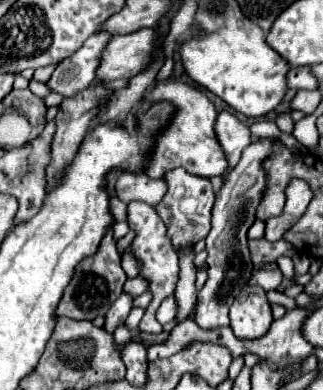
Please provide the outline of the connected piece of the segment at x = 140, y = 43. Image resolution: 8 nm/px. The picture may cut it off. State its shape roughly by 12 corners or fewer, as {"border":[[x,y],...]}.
{"border":[[154,28],[114,36],[98,80],[130,78],[152,60]]}

